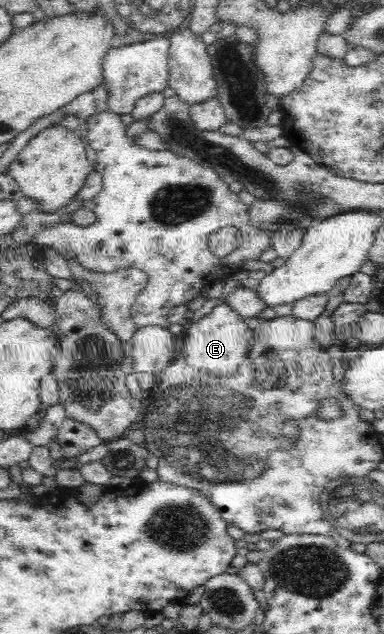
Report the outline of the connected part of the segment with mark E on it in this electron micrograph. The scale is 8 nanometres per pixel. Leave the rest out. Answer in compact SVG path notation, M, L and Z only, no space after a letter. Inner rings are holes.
M224 301L198 322L186 324L185 336L180 344L186 352L187 363L192 367L216 375L233 376L249 351L247 332L247 321Z

